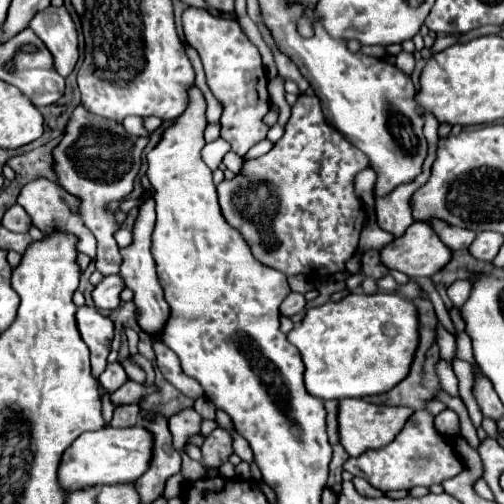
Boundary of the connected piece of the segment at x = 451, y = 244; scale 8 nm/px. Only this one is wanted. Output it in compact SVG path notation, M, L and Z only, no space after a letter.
M437 217L427 219L427 223L433 227L433 231L437 233L437 237L439 237L451 251L467 249L467 247L471 245L471 241L475 239L475 231L471 231L471 229L459 229L459 227L447 225L445 221L439 221Z

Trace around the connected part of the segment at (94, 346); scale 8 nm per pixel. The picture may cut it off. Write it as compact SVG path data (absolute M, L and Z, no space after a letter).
M83 305L77 309L77 329L91 351L93 377L99 379L99 375L105 371L109 347L111 347L111 341L115 335L113 321L109 317L101 315L95 307Z

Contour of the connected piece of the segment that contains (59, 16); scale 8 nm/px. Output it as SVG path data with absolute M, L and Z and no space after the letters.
M49 5L29 21L29 27L53 53L55 71L67 77L77 63L77 29L69 11Z

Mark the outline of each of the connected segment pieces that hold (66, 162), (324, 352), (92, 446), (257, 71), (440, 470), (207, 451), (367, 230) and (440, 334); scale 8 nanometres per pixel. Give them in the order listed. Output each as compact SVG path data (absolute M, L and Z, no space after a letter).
M79 105L71 115L63 141L53 151L59 185L65 191L69 191L81 199L81 215L83 215L85 225L91 229L91 233L97 239L95 263L103 275L119 273L121 265L119 247L113 239L113 233L117 231L119 225L111 217L107 203L121 201L123 197L127 197L133 191L133 181L139 173L141 153L143 153L147 141L149 141L147 137L129 135L121 123L107 121L103 117L95 117L93 113L87 113Z
M351 293L339 303L329 301L309 309L301 325L287 333L287 341L301 353L305 387L319 399L361 399L385 393L407 375L415 337L419 337L415 305L395 293Z
M141 425L115 429L103 427L93 433L83 433L79 439L63 453L59 463L59 485L67 493L79 489L133 483L147 471L147 461L151 459L151 435Z
M185 9L183 35L185 41L197 49L205 67L207 85L217 101L223 105L221 137L229 141L231 151L243 157L249 145L263 141L269 131L269 125L263 123L263 117L271 109L271 101L267 93L267 73L261 61L261 53L243 33L239 23L229 19L217 19L207 13L207 9Z
M421 409L415 411L411 419L407 419L401 433L397 433L397 437L389 445L381 449L369 449L359 457L349 457L343 467L355 477L365 477L373 487L381 491L391 491L391 489L411 489L415 485L429 487L433 483L441 483L461 473L463 463L455 453L455 449L451 447L449 439L435 429L433 415Z
M217 427L211 435L205 437L205 441L201 445L201 453L203 453L203 465L219 467L233 453L229 433Z
M367 213L367 221L365 221L365 227L361 231L361 239L359 239L359 251L367 251L367 249L381 249L387 241L395 239L393 235L385 233L379 225L377 225L377 219L371 213Z
M437 323L435 335L437 335L437 345L441 349L441 357L445 361L451 361L455 357L455 337L441 323Z

